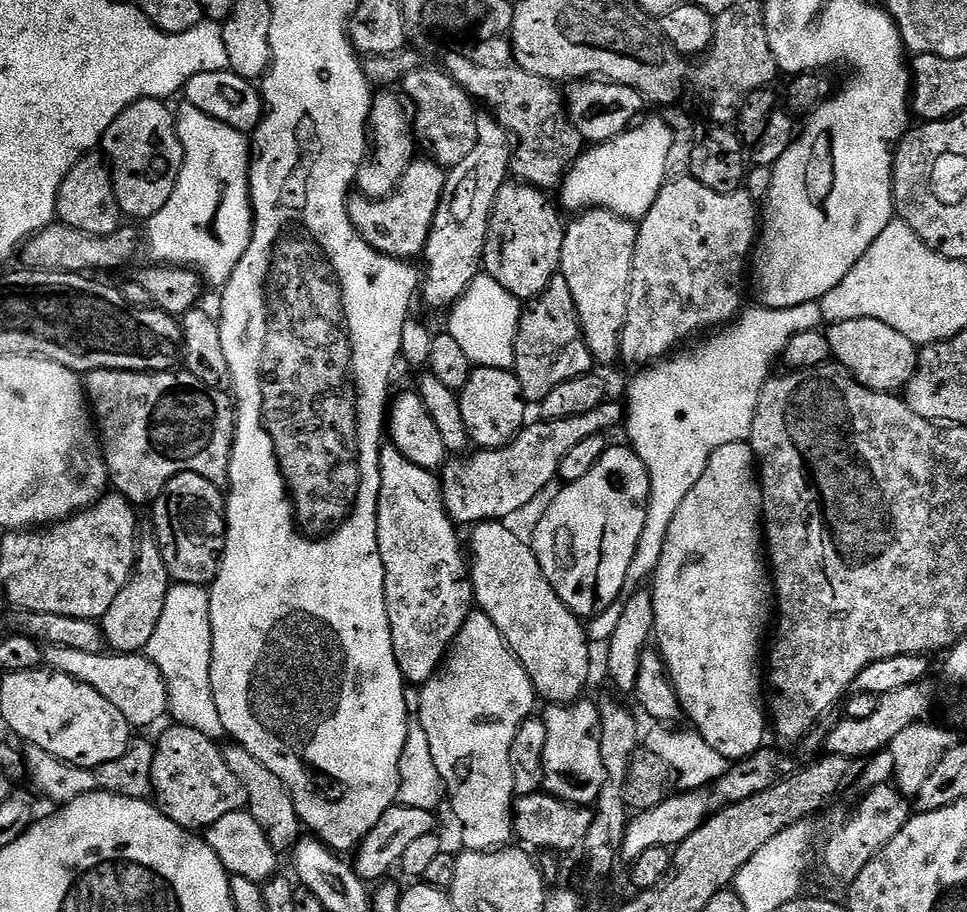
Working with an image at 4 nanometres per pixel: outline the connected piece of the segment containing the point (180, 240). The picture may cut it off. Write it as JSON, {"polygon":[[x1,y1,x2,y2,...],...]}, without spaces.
{"polygon":[[185,103,176,116,176,133,184,147,184,165,176,183,174,194,148,221,146,228,146,252,161,265,183,265,195,269,216,290,234,274,246,246,252,237,252,191,248,188,250,173,250,140,247,135,214,118,210,118,194,106]]}

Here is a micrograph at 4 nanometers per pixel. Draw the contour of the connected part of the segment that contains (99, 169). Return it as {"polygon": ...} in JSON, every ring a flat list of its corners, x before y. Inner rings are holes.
{"polygon":[[99,151,87,152,66,174,56,199,56,215,59,223,74,226,74,230,86,230,86,234,105,236,114,234,122,226,120,203,112,181,111,167]]}

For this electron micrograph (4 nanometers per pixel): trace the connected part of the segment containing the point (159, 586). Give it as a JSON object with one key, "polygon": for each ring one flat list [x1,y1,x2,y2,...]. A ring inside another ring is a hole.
{"polygon":[[141,535,136,549,136,571,122,586,118,598,106,610,99,620,104,631,105,645,116,654,140,654,147,649,150,638,154,638,154,626,158,626,158,618,162,618,162,610,166,606,166,594,174,581,166,570,166,562,162,558,162,550,158,546,155,535]]}

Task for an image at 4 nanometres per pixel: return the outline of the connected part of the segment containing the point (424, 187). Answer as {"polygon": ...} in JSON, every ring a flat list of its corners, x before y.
{"polygon":[[431,158,420,159,413,159,400,185,384,200,372,200,369,196,356,194,348,202,348,216,360,237,383,256,394,256,405,262,423,253,442,190,448,181,448,172,443,164]]}

